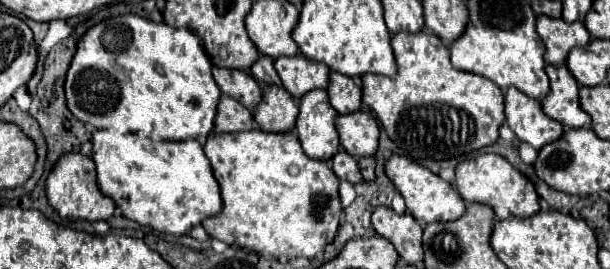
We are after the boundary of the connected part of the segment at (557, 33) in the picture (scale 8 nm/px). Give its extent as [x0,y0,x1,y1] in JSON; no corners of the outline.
[537,16,591,64]

